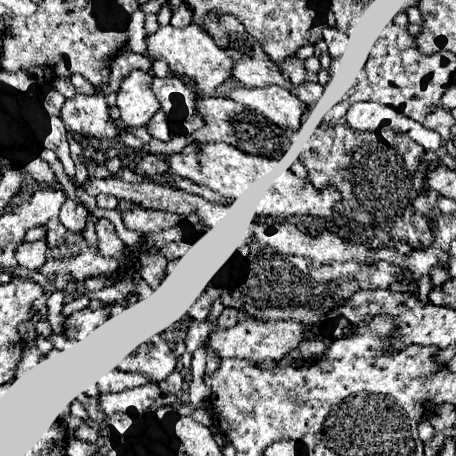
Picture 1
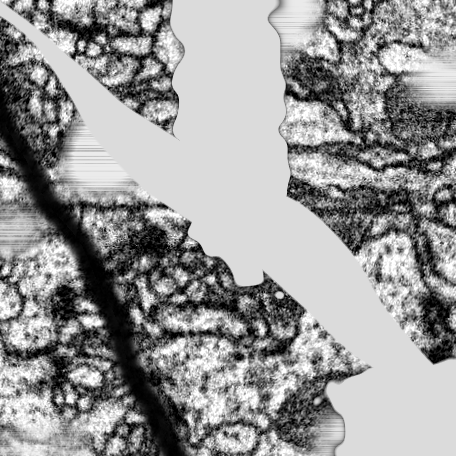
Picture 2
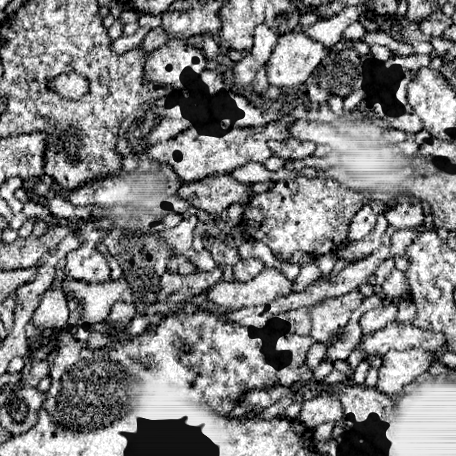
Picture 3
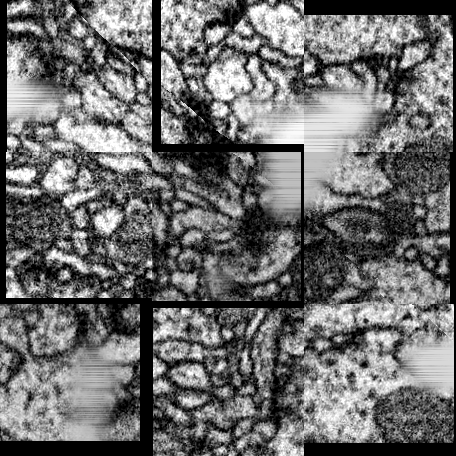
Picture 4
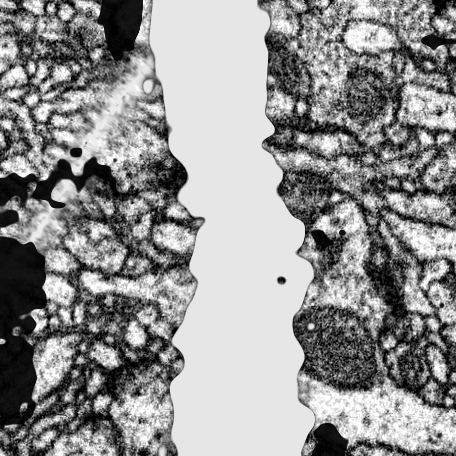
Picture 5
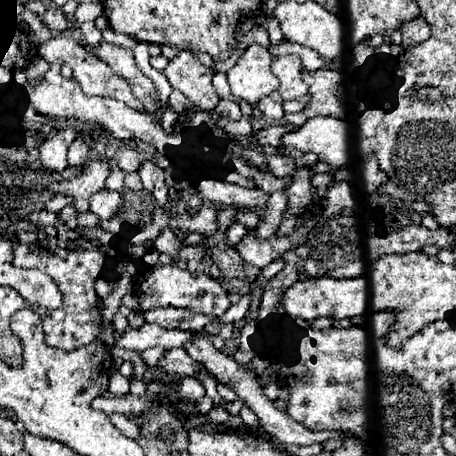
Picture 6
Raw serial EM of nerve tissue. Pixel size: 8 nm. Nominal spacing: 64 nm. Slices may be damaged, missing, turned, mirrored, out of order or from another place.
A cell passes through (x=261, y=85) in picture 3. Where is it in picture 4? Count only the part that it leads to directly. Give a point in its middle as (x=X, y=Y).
(x=242, y=108)

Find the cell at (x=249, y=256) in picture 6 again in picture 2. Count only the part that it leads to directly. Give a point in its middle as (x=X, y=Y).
(x=166, y=287)

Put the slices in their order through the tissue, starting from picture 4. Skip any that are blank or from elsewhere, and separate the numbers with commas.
4, 6, 1, 2, 5, 3

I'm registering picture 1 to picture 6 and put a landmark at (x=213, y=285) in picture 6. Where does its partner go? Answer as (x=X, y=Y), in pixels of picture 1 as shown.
(x=158, y=340)

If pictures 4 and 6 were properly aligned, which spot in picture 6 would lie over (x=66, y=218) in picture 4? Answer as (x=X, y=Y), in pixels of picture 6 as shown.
(x=61, y=197)

